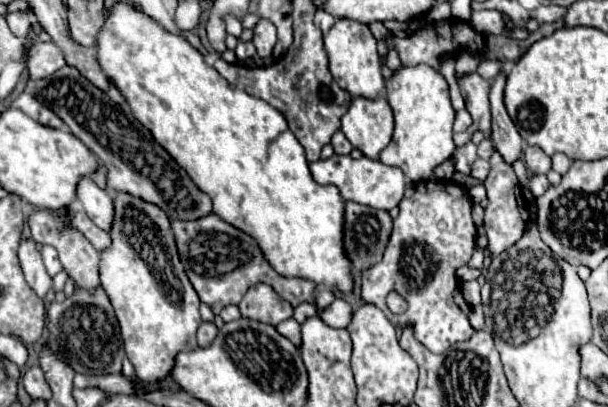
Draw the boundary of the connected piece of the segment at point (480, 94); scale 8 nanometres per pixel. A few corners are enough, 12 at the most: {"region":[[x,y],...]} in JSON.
{"region":[[477,73],[459,81],[465,109],[467,129],[491,135],[489,83]]}

